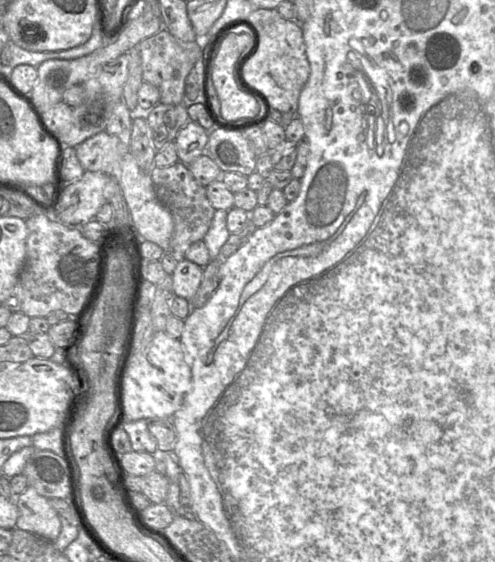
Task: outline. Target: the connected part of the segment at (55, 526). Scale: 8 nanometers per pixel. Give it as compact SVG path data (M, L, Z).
M28 486L16 499L19 511L16 527L55 542L61 531L61 520L48 499Z

